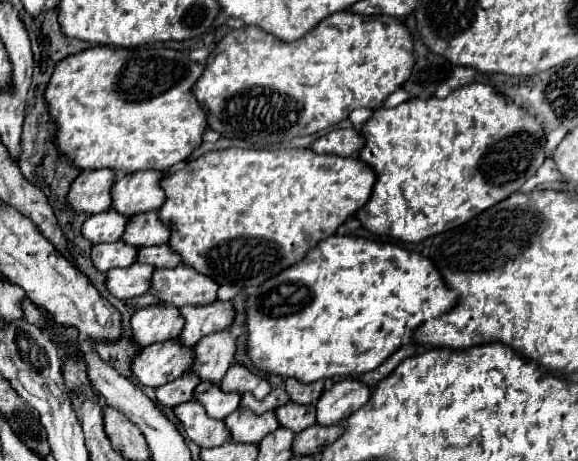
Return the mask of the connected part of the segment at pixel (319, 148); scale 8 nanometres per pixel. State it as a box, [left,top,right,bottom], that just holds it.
[310,129,364,157]

